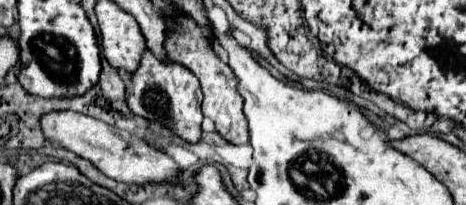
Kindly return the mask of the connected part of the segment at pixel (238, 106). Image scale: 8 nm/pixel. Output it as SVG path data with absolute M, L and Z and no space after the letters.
M173 22L167 24L169 24L169 38L165 42L165 48L169 50L169 60L189 68L199 78L203 92L203 114L215 122L217 132L229 144L237 144L237 146L247 144L249 142L247 118L243 114L243 98L237 92L237 78L233 70L217 54L213 54L213 50L209 50L205 42L201 42L201 30L193 30L193 26L189 26L185 34L177 34L177 26L173 26Z

